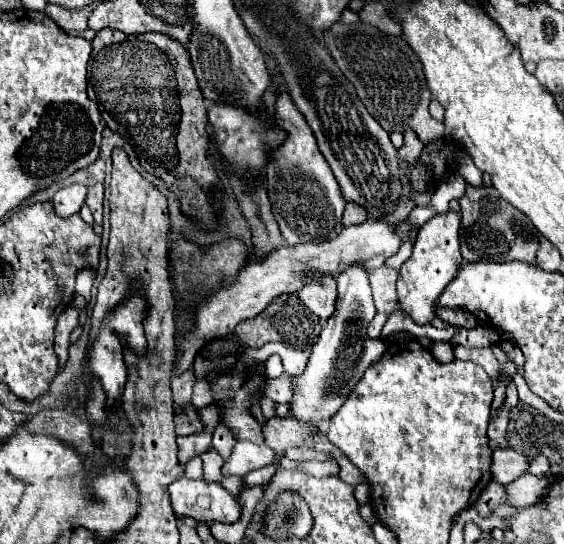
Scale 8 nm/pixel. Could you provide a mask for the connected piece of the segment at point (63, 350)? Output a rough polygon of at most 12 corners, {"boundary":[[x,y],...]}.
{"boundary":[[69,305],[55,327],[59,367],[67,359],[69,335],[77,327],[79,311]]}

